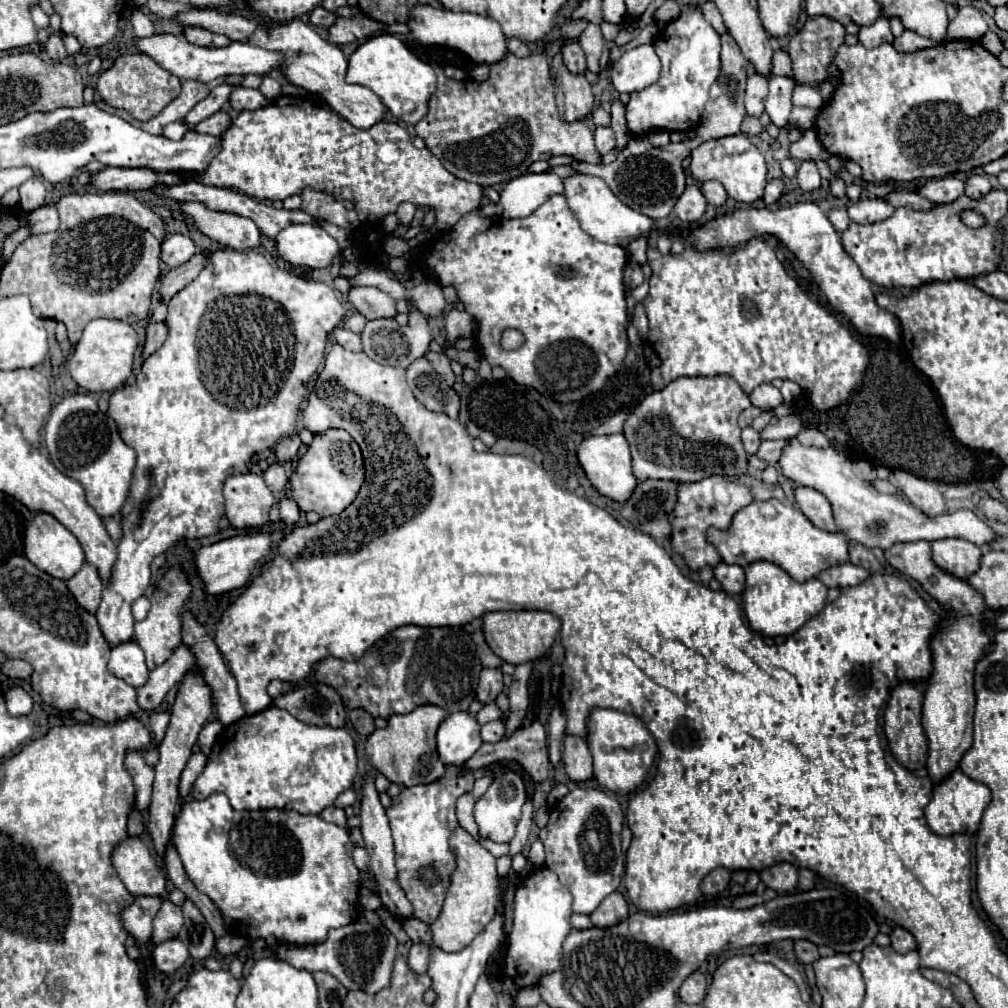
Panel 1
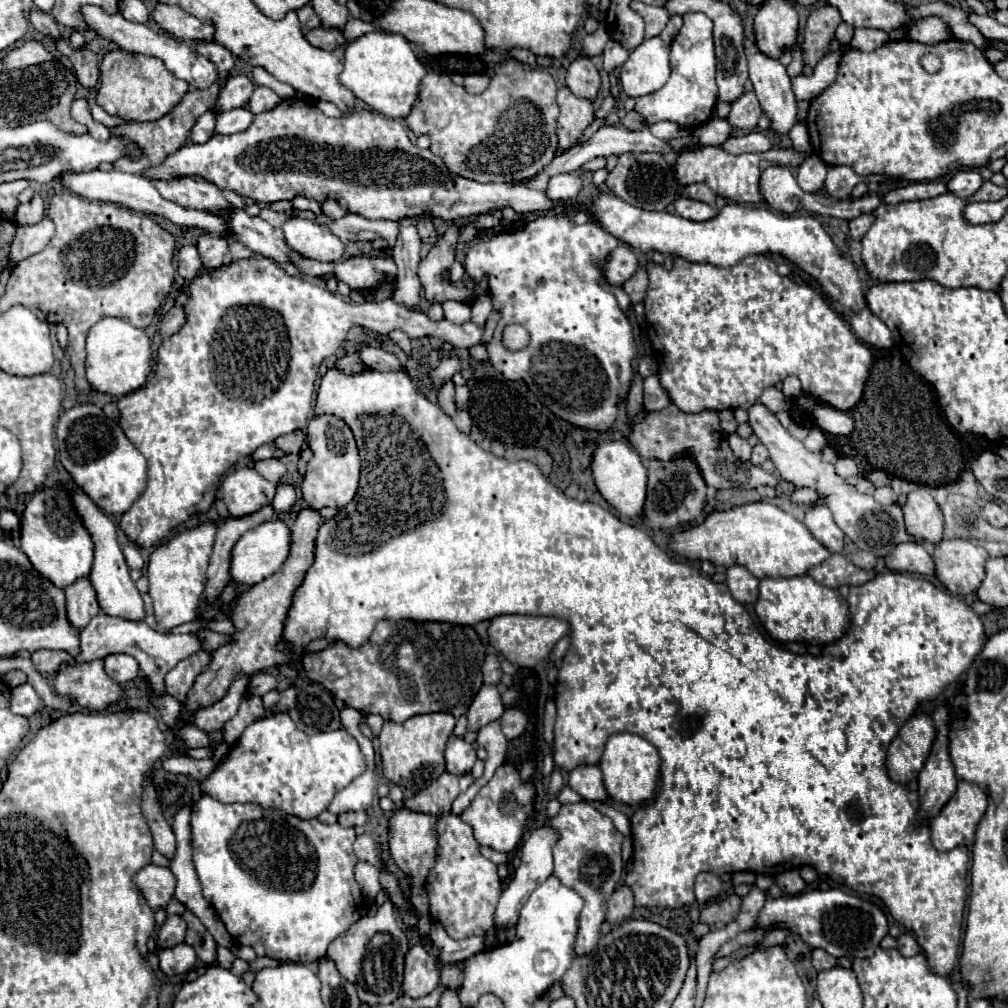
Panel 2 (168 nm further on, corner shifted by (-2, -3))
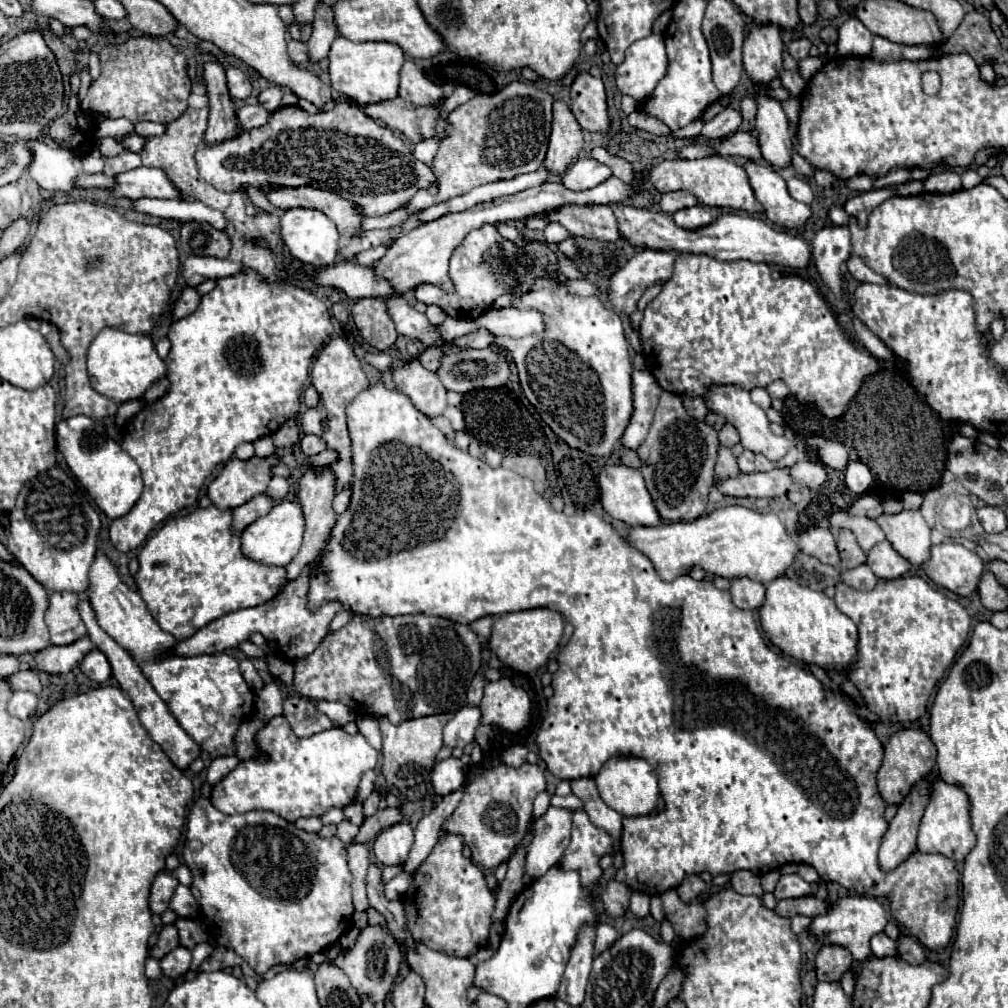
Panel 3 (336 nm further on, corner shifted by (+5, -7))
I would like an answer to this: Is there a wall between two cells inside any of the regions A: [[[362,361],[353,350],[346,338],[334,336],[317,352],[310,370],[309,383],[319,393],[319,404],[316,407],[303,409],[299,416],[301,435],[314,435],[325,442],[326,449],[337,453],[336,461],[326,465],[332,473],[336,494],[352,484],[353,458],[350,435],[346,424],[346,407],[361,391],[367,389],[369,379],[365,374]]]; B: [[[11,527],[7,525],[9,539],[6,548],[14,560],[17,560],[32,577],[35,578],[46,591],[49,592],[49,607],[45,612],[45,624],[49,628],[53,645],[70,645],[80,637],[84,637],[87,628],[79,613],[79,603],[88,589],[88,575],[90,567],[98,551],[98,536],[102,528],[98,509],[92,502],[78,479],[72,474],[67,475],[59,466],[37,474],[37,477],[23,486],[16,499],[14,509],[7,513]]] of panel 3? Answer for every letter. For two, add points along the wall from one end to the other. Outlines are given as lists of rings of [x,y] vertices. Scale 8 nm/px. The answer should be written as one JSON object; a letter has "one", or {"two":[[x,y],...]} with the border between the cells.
{"A":"one","B":{"two":[[49,593],[71,591],[82,596]]}}

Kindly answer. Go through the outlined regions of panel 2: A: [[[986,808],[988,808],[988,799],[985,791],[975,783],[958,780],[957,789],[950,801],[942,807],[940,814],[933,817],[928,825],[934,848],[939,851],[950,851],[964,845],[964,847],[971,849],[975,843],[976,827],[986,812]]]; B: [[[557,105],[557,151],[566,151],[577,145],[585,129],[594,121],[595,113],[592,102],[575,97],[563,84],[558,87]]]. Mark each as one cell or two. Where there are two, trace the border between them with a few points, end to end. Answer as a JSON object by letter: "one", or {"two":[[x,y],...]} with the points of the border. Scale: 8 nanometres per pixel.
{"A":"one","B":"one"}

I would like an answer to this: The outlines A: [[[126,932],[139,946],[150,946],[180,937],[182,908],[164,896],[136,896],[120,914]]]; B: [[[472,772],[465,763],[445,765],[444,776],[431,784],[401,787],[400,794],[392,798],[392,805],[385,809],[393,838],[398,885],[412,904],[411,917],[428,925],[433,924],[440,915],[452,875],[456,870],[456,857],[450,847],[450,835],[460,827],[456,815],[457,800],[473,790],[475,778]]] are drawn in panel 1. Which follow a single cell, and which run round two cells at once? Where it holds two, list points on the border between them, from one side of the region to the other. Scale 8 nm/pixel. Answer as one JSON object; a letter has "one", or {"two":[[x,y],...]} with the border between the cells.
{"A":{"two":[[164,897],[152,920],[151,939],[153,941]]},"B":"one"}

